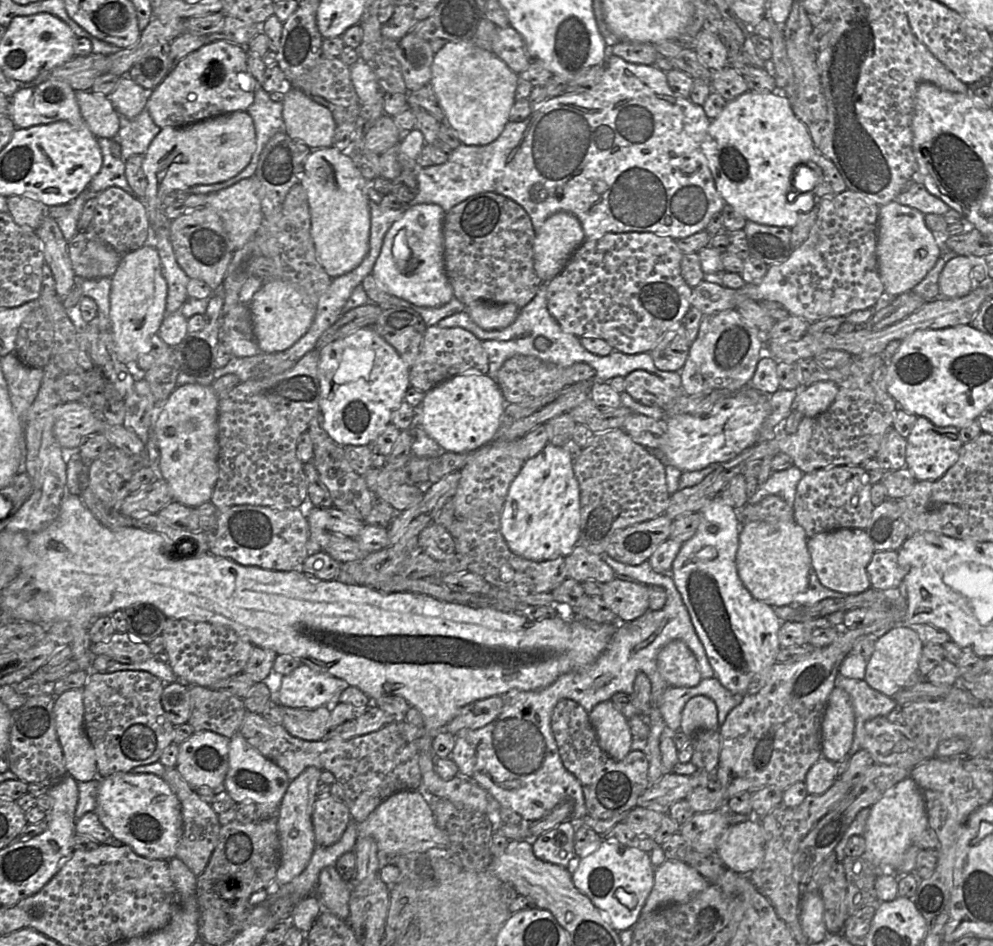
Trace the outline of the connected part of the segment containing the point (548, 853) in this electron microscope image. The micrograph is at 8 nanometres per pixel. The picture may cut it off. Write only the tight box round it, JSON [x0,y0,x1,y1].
[533,820,577,868]

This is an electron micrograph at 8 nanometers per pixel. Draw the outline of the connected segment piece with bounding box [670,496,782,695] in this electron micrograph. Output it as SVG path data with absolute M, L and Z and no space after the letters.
M717 496L712 500L710 500L706 505L704 505L698 511L698 513L700 514L699 527L696 533L694 534L694 536L682 544L679 553L677 554L675 560L672 563L670 574L672 575L675 586L679 591L679 593L681 594L683 603L685 604L688 610L696 634L705 648L708 661L712 666L713 670L715 671L715 676L718 678L718 680L725 688L727 688L733 693L739 693L742 695L756 694L766 684L767 674L772 668L772 666L775 663L778 663L776 661L776 657L781 648L779 644L778 634L782 621L780 621L779 617L776 615L774 608L764 602L755 599L751 595L751 593L747 590L747 588L744 586L741 579L739 578L737 566L736 566L736 555L739 546L741 523L739 520L738 512L730 505L724 503Z

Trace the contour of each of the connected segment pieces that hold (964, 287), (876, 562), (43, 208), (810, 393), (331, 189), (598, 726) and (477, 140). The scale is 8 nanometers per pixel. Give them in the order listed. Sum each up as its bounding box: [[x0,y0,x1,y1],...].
[[939,255,976,299],[867,550,905,590],[6,195,49,230],[792,381,839,417],[300,147,371,278],[589,700,632,761],[430,40,518,146]]

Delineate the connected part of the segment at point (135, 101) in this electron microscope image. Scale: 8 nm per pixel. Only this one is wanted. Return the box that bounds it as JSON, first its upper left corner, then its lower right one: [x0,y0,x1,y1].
[108,76,151,119]

